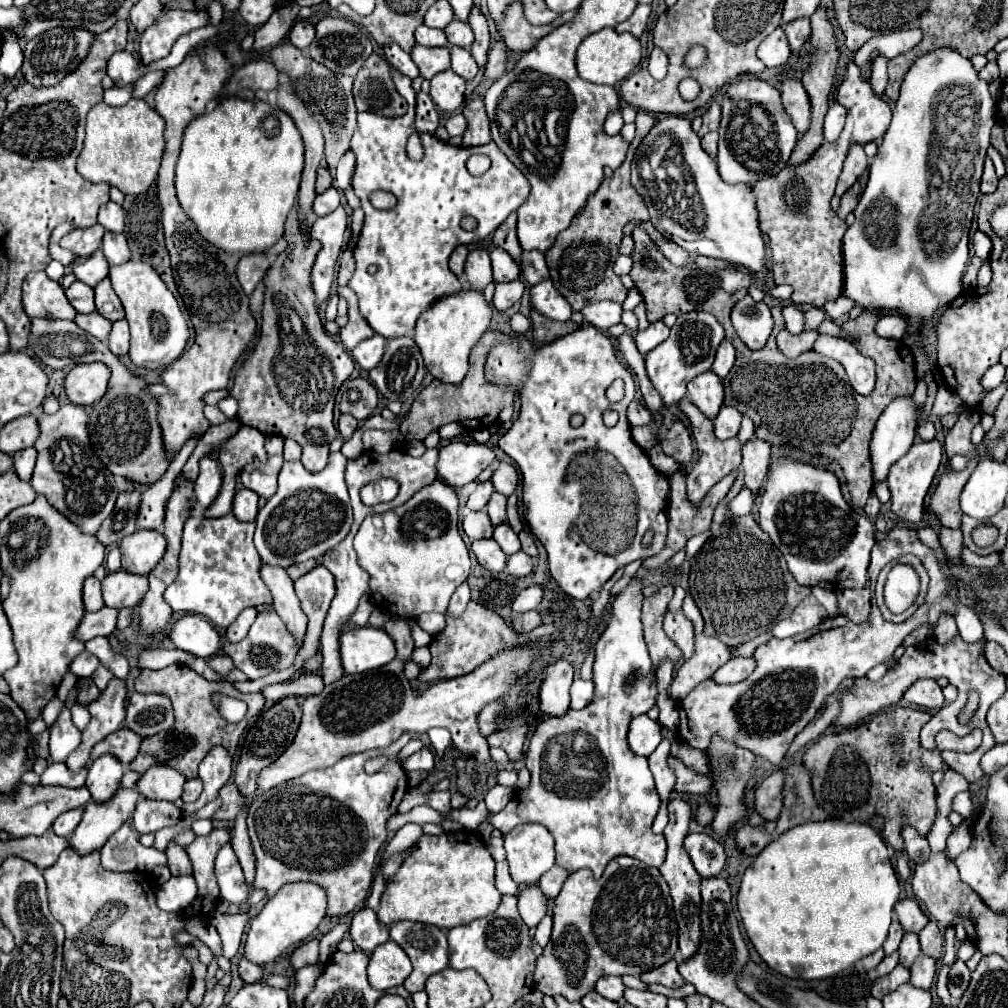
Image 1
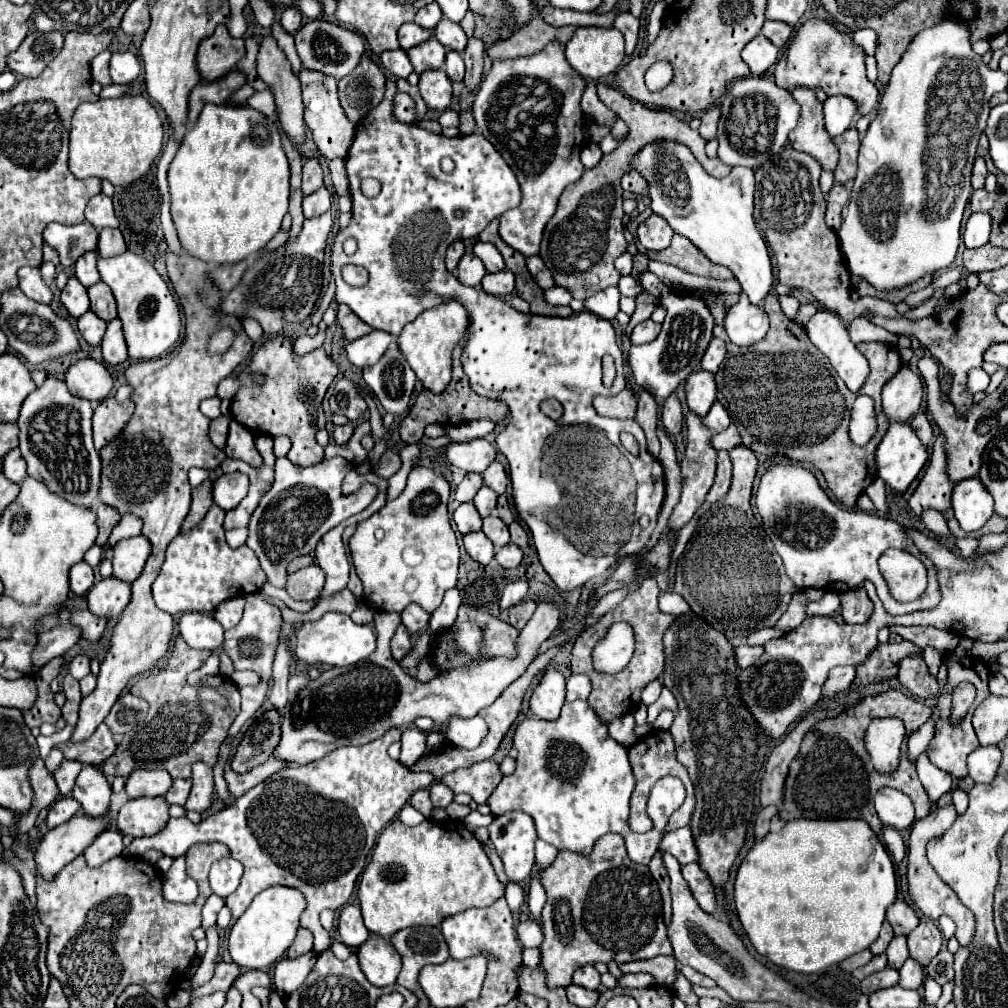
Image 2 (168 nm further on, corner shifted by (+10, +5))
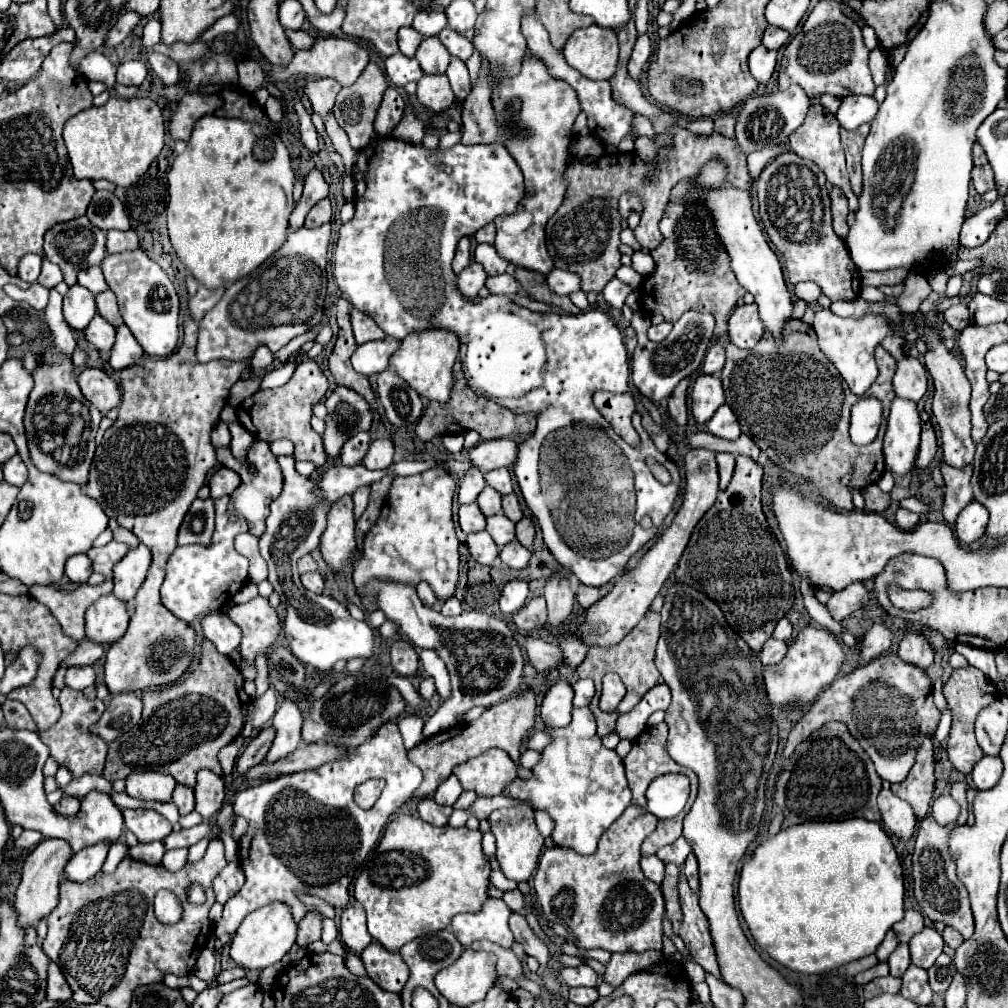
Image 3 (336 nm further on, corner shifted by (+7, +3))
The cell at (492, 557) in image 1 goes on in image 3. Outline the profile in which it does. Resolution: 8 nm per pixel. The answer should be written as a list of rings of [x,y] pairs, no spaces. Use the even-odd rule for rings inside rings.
[[[488,531],[470,533],[466,537],[466,543],[468,543],[468,549],[470,549],[472,557],[482,565],[492,565],[492,561],[498,557],[498,547],[492,541],[492,537],[488,535]]]

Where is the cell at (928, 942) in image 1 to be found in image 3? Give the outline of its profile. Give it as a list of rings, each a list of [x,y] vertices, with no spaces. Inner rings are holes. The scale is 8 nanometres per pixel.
[[[926,925],[918,935],[912,937],[908,945],[910,945],[912,963],[922,969],[930,969],[934,965],[934,959],[942,953],[944,941],[942,941],[942,935],[934,927]]]

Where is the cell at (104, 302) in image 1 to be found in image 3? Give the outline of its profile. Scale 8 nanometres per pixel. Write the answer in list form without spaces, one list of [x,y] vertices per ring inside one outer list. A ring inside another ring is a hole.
[[[108,289],[100,295],[96,295],[96,307],[98,307],[98,313],[108,321],[112,323],[114,327],[120,327],[124,321],[122,321],[122,315],[118,311],[118,303],[116,303],[116,295]]]

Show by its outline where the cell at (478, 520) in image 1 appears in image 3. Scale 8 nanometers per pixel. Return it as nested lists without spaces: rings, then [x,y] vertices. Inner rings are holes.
[[[476,503],[470,505],[460,505],[458,509],[458,523],[462,527],[464,533],[474,533],[474,531],[482,531],[486,527],[486,517],[480,511],[480,507]]]

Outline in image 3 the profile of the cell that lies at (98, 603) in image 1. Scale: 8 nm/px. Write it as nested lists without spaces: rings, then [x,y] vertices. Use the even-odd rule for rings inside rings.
[[[74,555],[66,561],[66,575],[72,583],[86,583],[92,575],[92,563],[88,555]]]

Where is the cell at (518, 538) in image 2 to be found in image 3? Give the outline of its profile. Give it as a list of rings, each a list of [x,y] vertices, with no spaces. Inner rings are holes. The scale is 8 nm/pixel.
[[[522,517],[518,523],[516,523],[516,539],[524,545],[524,547],[532,547],[532,541],[534,541],[534,535],[536,535],[536,527],[532,523],[530,517]]]

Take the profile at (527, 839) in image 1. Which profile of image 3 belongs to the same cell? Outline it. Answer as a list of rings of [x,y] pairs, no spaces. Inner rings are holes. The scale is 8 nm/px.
[[[518,805],[512,809],[498,809],[488,817],[492,825],[492,835],[496,837],[496,859],[500,865],[500,871],[514,881],[528,881],[532,873],[538,867],[538,857],[544,847],[544,837],[540,835],[536,823],[534,823],[534,811],[528,805]]]

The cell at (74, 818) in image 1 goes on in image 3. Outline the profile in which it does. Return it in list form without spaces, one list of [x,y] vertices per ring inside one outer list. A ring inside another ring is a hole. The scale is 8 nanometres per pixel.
[[[64,795],[64,797],[54,805],[54,809],[56,809],[60,815],[76,815],[76,813],[80,811],[80,799]]]

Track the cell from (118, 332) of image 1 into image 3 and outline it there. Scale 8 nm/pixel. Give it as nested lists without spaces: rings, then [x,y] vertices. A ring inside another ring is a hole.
[[[120,325],[116,331],[116,343],[110,351],[110,365],[112,369],[126,369],[140,361],[144,357],[144,351],[140,343],[134,339],[132,331],[126,325]]]

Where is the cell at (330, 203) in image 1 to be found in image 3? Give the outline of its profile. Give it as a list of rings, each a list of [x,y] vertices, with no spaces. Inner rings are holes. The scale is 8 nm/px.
[[[322,199],[320,203],[316,203],[310,213],[306,215],[306,221],[304,221],[304,227],[320,227],[324,223],[328,223],[332,217],[332,205],[330,205],[330,199]]]

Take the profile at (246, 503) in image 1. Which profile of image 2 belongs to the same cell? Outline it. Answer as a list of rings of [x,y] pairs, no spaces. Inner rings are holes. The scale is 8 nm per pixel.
[[[243,473],[221,475],[213,483],[213,501],[221,509],[231,511],[245,499],[247,489],[249,489],[249,479]]]

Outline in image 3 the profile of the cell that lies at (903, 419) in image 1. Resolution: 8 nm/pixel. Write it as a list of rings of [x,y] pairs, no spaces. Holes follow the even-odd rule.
[[[904,355],[896,363],[896,375],[894,375],[894,389],[896,395],[910,401],[920,401],[926,393],[926,369],[918,357]]]

